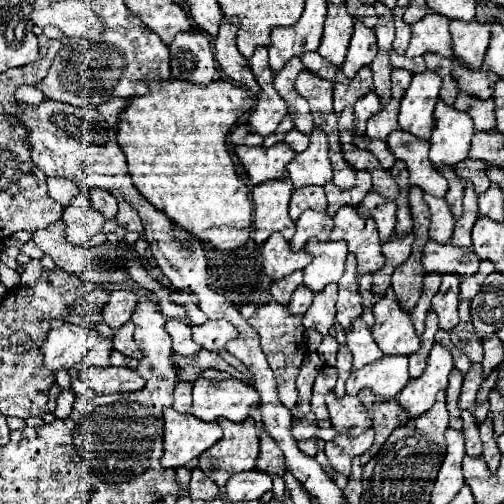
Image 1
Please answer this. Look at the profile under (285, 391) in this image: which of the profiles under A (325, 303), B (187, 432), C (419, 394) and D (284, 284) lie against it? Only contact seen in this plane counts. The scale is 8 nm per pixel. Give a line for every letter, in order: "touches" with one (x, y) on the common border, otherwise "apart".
A: touches (302, 323)
B: apart
C: apart
D: touches (279, 301)

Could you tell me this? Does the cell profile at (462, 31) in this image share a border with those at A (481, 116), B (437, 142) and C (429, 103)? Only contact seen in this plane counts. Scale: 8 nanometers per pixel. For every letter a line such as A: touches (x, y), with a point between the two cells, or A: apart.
A: apart
B: apart
C: apart

